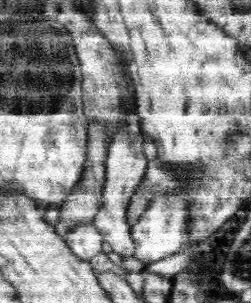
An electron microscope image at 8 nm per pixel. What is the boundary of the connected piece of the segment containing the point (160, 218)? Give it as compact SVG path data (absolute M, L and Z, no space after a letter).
M162 194L152 197L144 209L144 215L131 229L136 259L147 267L152 262L178 251L187 241L189 217L187 200L184 200L183 194L166 194L165 196Z

